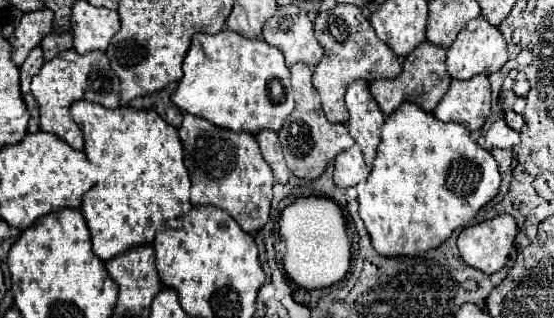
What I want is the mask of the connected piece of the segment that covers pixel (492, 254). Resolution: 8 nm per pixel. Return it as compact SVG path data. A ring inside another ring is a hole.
M499 214L493 220L465 228L457 238L457 248L465 264L485 274L493 274L507 262L515 236L515 220L509 214Z

